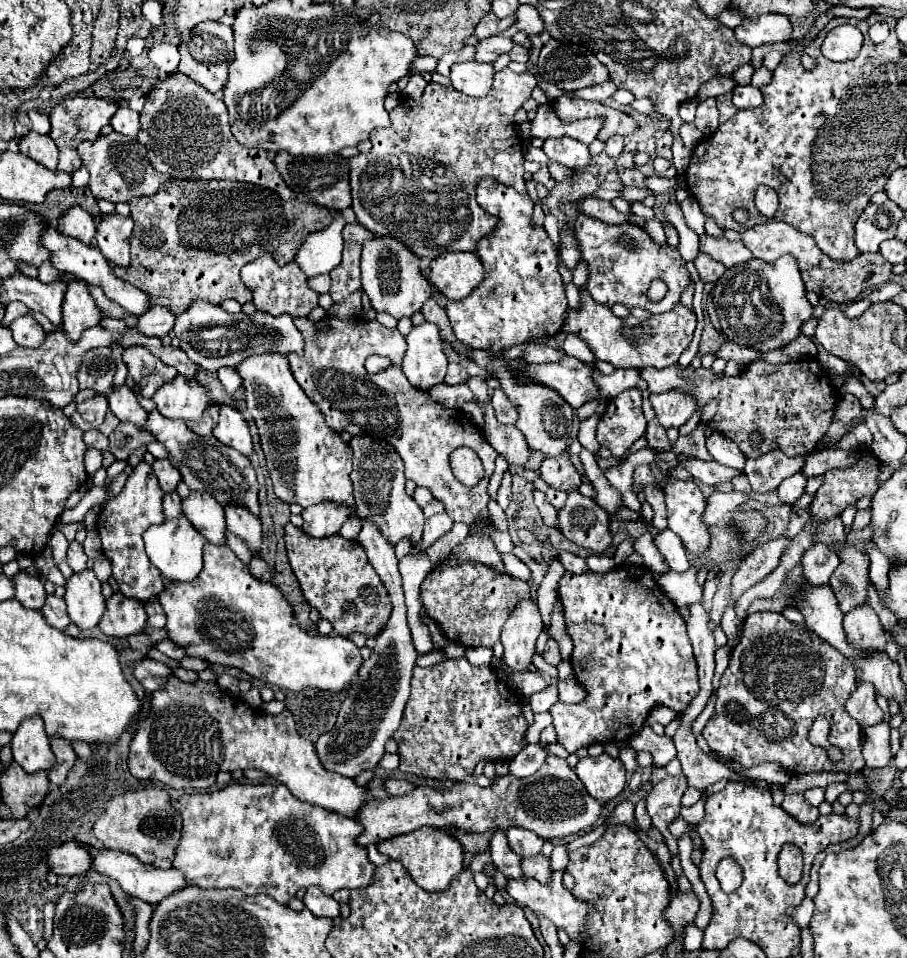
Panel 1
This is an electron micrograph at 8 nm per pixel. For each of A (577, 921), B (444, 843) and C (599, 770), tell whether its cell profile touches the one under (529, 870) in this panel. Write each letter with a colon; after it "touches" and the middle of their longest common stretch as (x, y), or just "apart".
A: touches (538, 880)
B: apart
C: apart

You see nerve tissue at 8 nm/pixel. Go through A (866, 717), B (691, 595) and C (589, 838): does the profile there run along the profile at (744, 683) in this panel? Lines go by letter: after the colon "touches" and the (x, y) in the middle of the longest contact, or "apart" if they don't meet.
A: touches (847, 711)
B: apart
C: apart

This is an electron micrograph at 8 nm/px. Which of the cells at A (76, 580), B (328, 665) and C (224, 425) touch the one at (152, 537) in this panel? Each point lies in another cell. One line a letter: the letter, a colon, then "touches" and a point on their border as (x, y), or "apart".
A: apart
B: touches (199, 571)
C: apart

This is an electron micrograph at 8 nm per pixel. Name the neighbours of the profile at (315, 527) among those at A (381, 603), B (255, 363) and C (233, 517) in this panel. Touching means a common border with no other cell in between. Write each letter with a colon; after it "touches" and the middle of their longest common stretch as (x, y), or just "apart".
A: touches (315, 537)
B: touches (334, 503)
C: apart

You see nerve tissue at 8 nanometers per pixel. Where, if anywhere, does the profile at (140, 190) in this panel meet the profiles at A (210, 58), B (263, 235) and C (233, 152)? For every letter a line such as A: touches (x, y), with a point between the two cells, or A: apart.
A: apart
B: touches (150, 194)
C: touches (149, 159)

